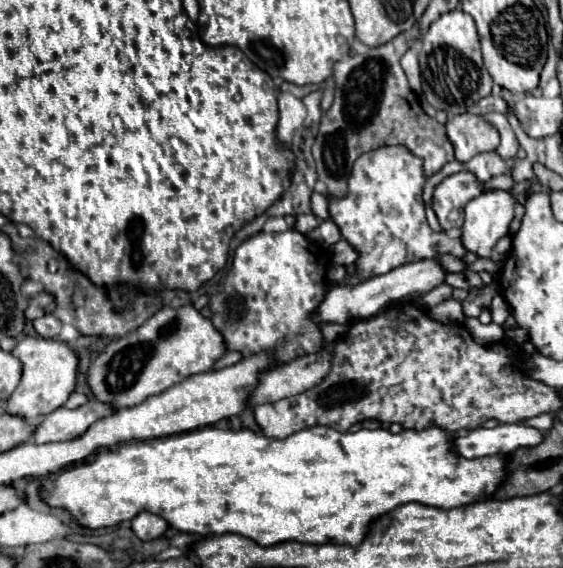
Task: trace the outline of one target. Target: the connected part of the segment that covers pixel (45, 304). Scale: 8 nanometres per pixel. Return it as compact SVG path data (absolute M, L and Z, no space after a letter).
M44 291L44 293L38 293L30 299L30 307L26 309L26 317L34 321L34 319L38 319L46 313L52 313L52 311L54 311L54 295L46 295L46 291Z

